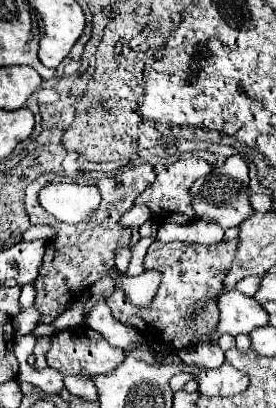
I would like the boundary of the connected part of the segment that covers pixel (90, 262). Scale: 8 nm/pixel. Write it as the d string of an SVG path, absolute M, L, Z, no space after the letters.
M139 165L109 179L83 181L83 185L95 185L103 199L95 215L79 225L61 223L39 205L39 179L27 187L25 209L29 213L31 225L47 223L47 225L53 225L59 233L55 241L47 243L47 259L41 265L39 277L35 281L35 291L37 291L35 303L41 309L41 319L39 319L41 323L51 323L57 315L69 309L75 303L75 299L83 295L83 291L89 289L87 285L97 281L101 275L105 275L113 267L113 251L117 247L129 245L131 241L131 227L121 227L119 219L133 207L139 193L143 193L153 183L155 177L156 174L151 165Z

